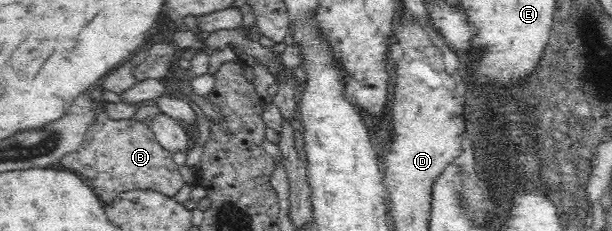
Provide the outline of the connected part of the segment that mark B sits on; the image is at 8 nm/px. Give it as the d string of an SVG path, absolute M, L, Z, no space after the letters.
M99 109L97 121L89 127L89 133L85 135L81 146L79 152L65 155L61 163L65 169L81 175L104 204L111 203L121 193L135 191L136 188L162 192L173 199L185 185L179 170L181 166L173 158L174 153L165 150L157 142L155 132L149 126L133 118L113 121Z

